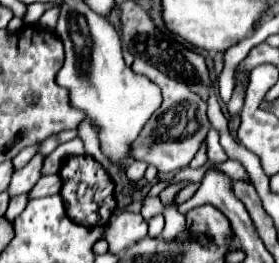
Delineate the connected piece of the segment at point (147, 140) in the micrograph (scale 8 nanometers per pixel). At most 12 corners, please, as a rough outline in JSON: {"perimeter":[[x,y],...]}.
{"perimeter":[[135,58],[163,104],[133,144],[135,160],[177,172],[207,136],[207,104]]}

